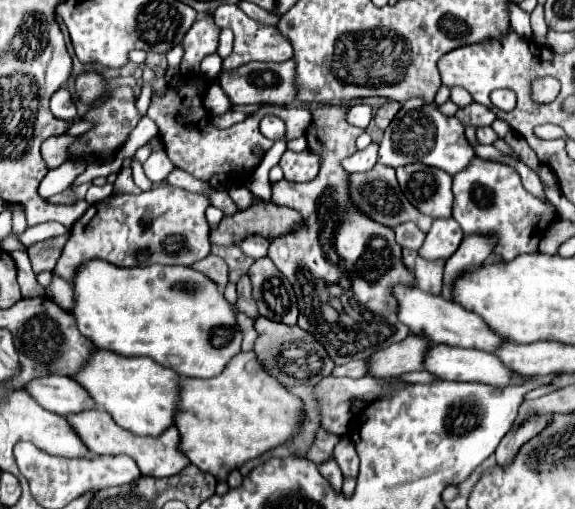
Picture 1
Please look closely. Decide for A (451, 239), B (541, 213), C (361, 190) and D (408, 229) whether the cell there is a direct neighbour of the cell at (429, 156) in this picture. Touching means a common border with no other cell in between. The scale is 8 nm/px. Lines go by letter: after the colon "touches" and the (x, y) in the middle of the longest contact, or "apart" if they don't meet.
A: apart
B: touches (465, 167)
C: touches (386, 165)
D: apart

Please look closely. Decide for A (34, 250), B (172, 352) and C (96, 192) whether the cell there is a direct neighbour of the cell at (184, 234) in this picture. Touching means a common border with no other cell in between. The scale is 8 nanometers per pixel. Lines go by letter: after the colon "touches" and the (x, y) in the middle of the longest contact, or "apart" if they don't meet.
A: touches (62, 251)
B: touches (124, 266)
C: touches (102, 199)

